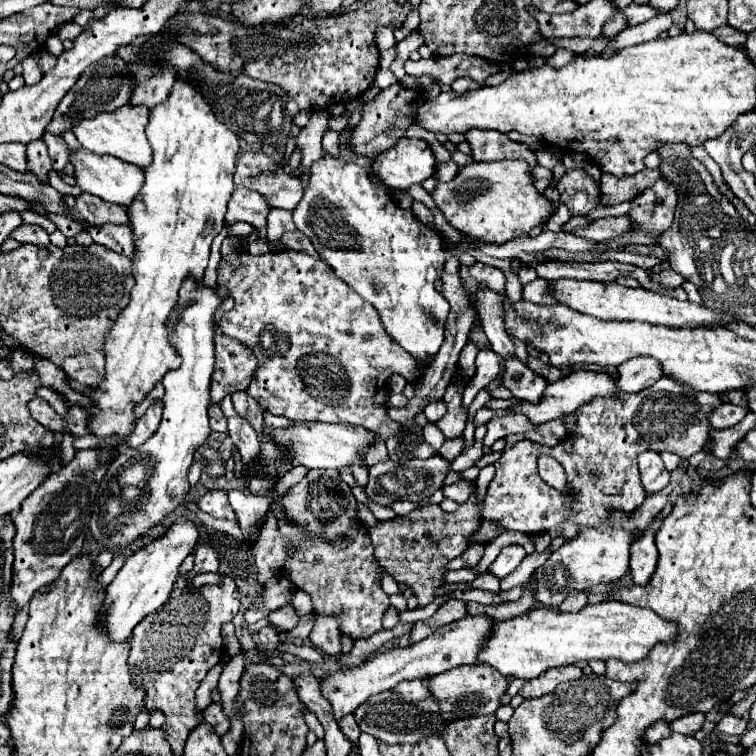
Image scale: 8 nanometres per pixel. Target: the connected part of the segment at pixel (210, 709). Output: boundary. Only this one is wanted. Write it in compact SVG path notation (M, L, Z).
M212 702L212 704L206 706L206 710L204 710L204 720L214 726L214 730L216 730L218 736L224 736L224 734L228 732L228 728L230 728L228 716L224 714L224 708L222 708L220 702L218 702L218 704Z

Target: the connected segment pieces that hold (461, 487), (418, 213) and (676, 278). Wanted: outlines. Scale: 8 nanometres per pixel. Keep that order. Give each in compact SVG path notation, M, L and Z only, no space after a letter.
M464 480L464 482L456 482L456 484L452 484L452 486L444 486L442 488L442 492L444 492L444 496L448 496L448 498L452 498L452 500L456 500L458 504L472 492L472 486L470 486L472 482L470 480Z
M414 202L412 212L414 212L414 216L416 216L422 224L426 224L426 226L434 228L434 216L432 216L432 212L430 212L422 202Z
M670 268L660 270L660 274L652 274L652 280L660 282L664 288L674 288L674 286L680 286L684 282L684 278L680 274L676 274L674 270L670 270Z

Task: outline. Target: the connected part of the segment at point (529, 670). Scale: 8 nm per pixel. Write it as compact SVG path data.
M604 600L598 604L588 604L580 612L554 612L550 608L534 608L522 616L504 620L494 626L492 640L486 644L486 648L480 652L478 662L494 666L502 676L516 676L516 678L536 678L542 672L556 668L556 666L566 666L566 664L578 664L584 666L590 660L610 660L616 658L620 662L640 662L648 656L648 652L656 644L672 644L676 642L678 636L678 624L672 620L660 618L654 610L650 608L640 608L624 602L614 602L614 600Z

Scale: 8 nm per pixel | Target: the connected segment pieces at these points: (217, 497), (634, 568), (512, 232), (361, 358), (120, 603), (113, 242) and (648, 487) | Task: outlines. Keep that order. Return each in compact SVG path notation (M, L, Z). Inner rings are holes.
M210 490L206 492L206 496L202 496L198 500L198 508L202 512L208 512L214 518L234 518L232 506L228 504L228 496L224 490Z
M662 519L655 520L644 532L644 536L632 544L634 548L630 554L630 574L632 574L634 584L638 584L638 586L648 584L652 574L656 572L658 548L655 544L655 535L662 522Z
M524 160L474 162L460 168L454 180L446 184L440 182L432 192L432 198L456 230L476 240L500 244L528 234L556 212L552 200L542 196L534 182L532 168Z
M226 236L222 242L218 286L224 286L236 302L234 308L220 318L220 330L248 346L258 360L258 368L246 392L256 398L266 412L276 416L292 420L340 422L372 430L378 434L380 442L376 442L376 446L366 454L368 468L386 460L388 454L384 442L402 428L386 412L386 380L392 374L400 374L408 382L416 382L418 364L412 354L388 336L374 306L364 302L364 298L350 290L348 284L336 278L322 260L296 250L278 250L254 256L248 252L246 238L242 236Z
M180 516L164 534L160 534L152 542L146 542L126 558L124 566L120 568L112 584L106 588L108 614L104 616L104 626L110 632L110 638L114 638L114 642L126 640L132 634L134 626L146 614L158 610L170 598L170 592L180 576L178 568L184 562L184 558L196 550L198 540L200 532L196 522L188 520L186 516Z
M92 226L88 232L96 244L102 244L128 258L136 256L136 244L130 226Z
M646 450L638 456L638 468L640 468L640 480L646 492L658 492L670 480L670 472L664 468L660 454L654 450Z

